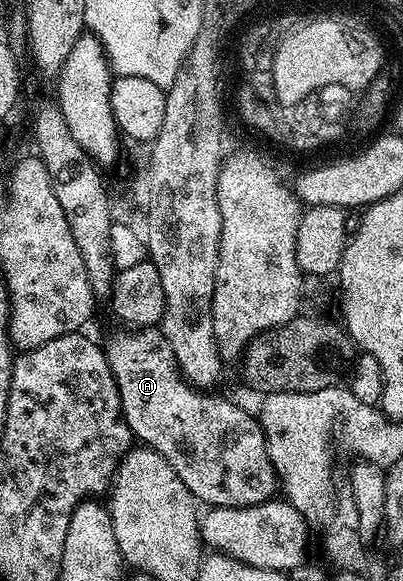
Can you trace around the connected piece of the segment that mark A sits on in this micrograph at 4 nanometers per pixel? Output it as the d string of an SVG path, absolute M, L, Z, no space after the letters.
M159 327L141 328L139 330L128 330L125 336L120 336L117 340L112 340L106 344L106 355L108 357L108 365L114 374L114 382L118 386L118 394L120 395L120 409L124 412L124 420L128 424L128 429L132 432L133 437L141 445L152 448L162 456L172 466L172 469L178 474L178 478L184 482L184 485L193 494L195 499L204 506L215 508L245 508L250 505L262 504L271 499L278 488L277 473L268 458L268 446L264 442L264 431L260 429L260 421L255 415L252 416L244 408L239 408L236 404L231 404L224 396L211 396L211 391L201 390L199 387L193 386L182 375L178 362L174 358L174 350L170 346L170 342L164 336L163 331Z

